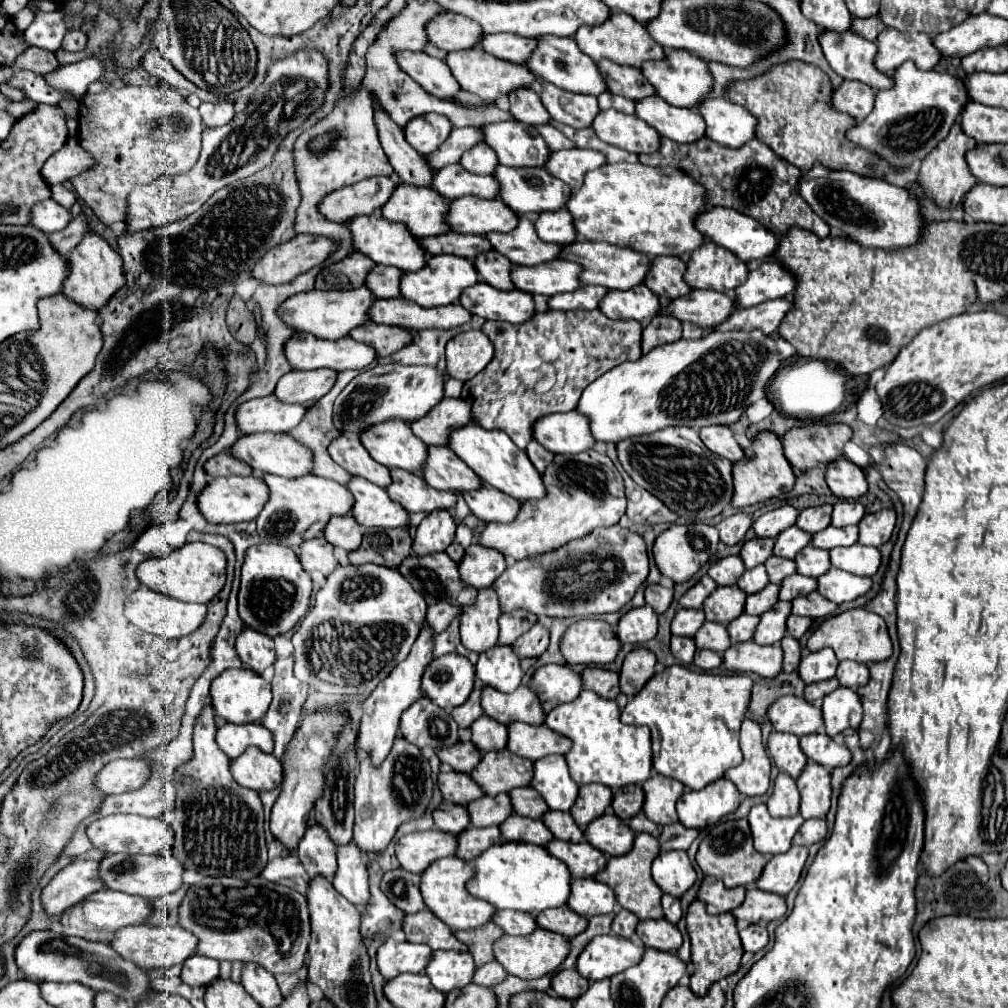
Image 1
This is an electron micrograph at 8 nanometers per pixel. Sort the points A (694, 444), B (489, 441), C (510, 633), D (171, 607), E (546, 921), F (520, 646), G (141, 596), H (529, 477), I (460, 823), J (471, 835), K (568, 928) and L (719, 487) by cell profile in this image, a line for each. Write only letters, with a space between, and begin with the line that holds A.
A L
B H
C
D G
E K
F
I
J

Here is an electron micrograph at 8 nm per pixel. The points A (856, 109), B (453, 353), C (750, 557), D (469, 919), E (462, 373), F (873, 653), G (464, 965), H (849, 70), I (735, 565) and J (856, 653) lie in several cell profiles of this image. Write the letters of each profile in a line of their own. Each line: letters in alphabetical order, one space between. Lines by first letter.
A
B E
C
D
F J
G
H
I

